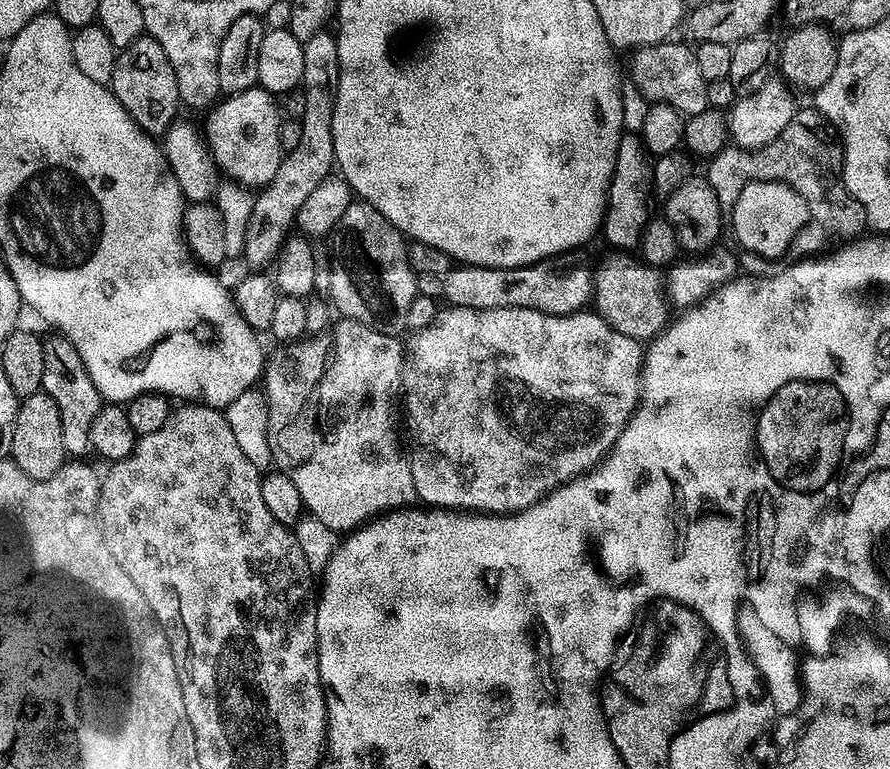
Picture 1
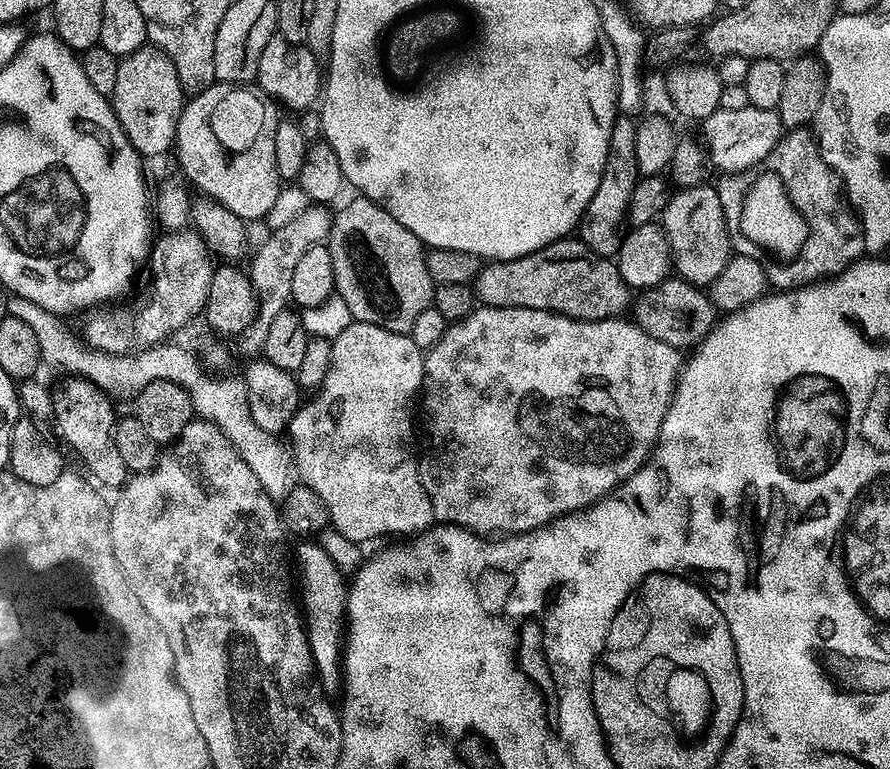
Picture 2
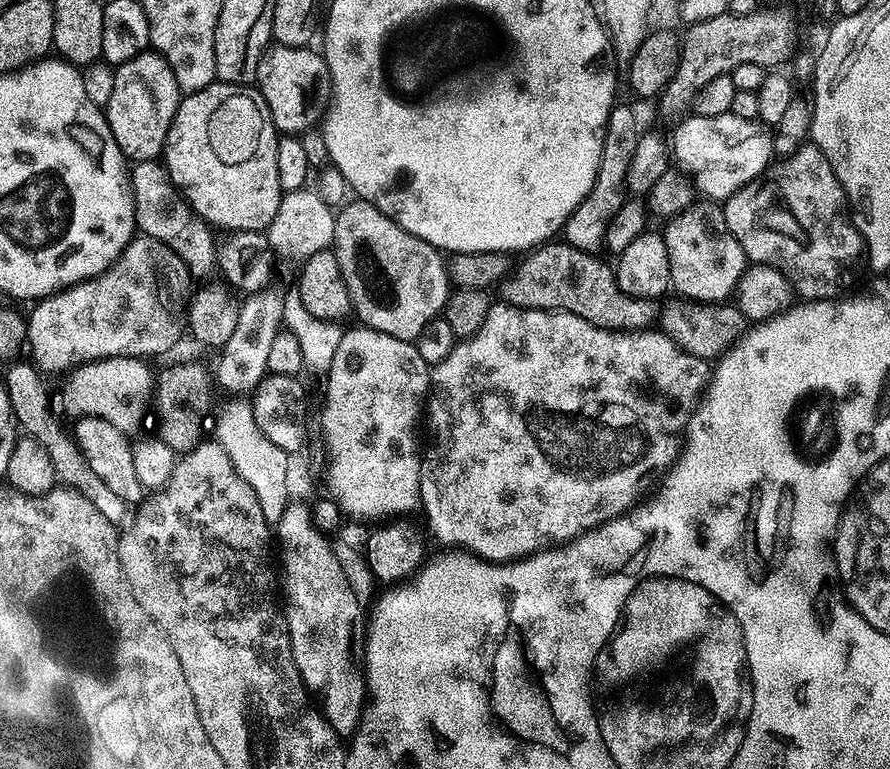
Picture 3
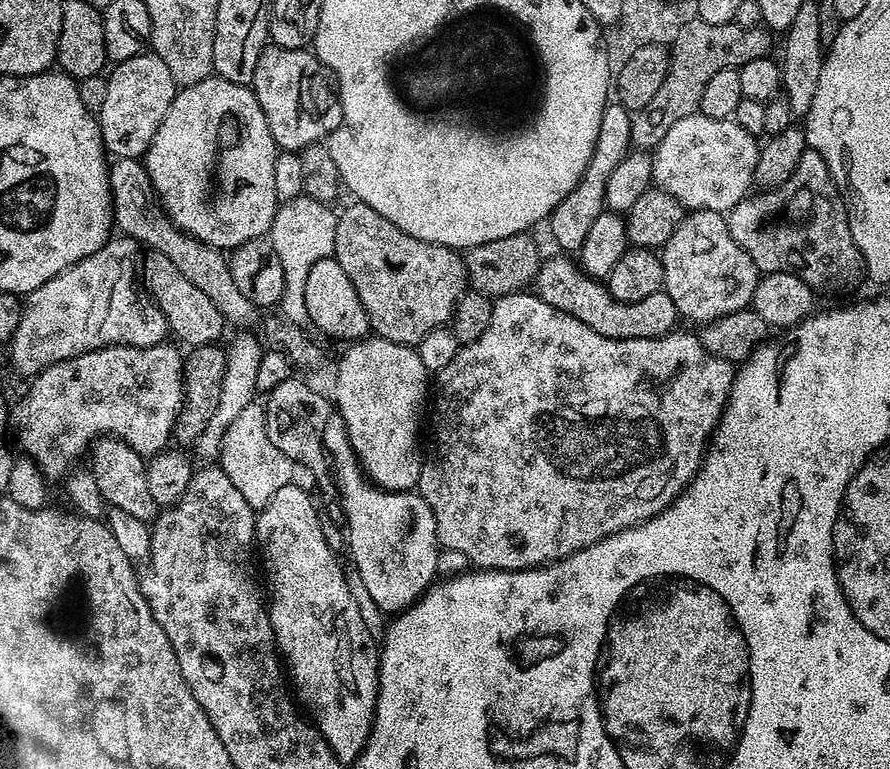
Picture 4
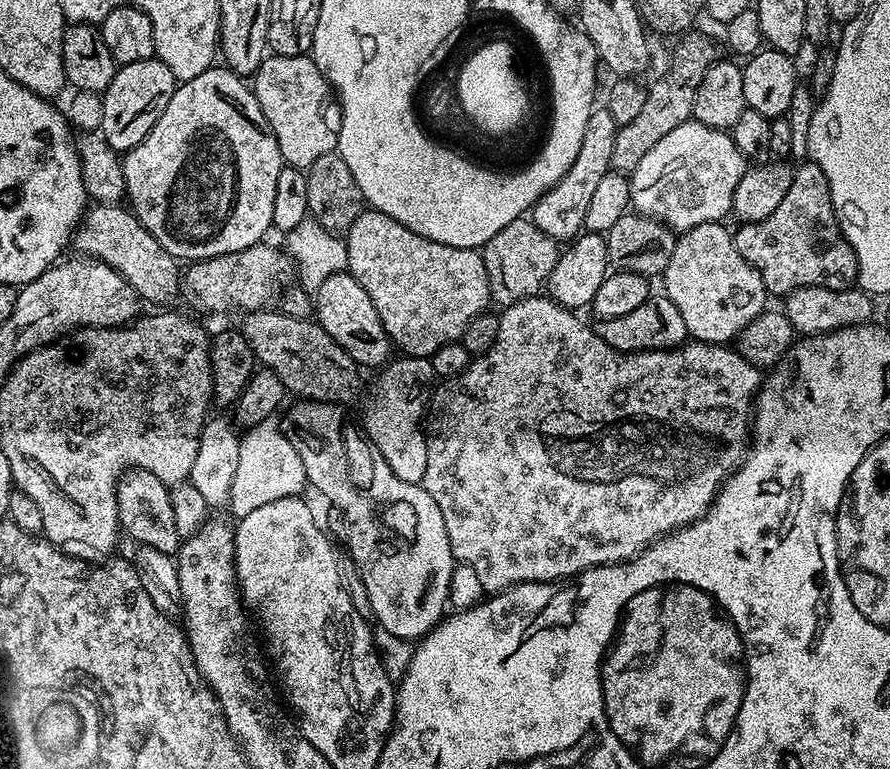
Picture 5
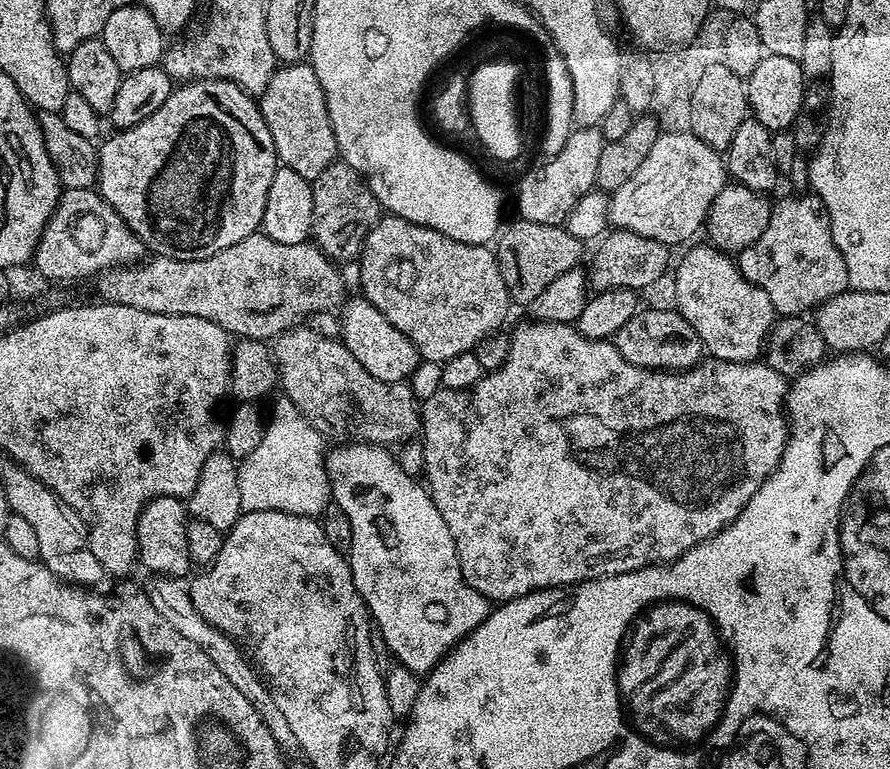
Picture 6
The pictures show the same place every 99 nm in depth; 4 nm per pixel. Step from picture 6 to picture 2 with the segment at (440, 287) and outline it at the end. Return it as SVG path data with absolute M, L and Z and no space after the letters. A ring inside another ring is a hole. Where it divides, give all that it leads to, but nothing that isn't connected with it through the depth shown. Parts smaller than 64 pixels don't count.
M355 199L333 215L332 229L326 241L330 262L334 264L335 295L346 302L353 321L382 326L382 330L391 332L411 333L418 314L432 304L434 283L427 269L426 245L380 204L373 200Z

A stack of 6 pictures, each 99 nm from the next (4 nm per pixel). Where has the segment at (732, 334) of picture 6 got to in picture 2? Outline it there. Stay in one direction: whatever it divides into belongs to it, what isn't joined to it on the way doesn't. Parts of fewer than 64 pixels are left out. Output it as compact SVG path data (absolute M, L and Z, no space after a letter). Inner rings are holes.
M711 183L673 191L662 215L662 227L670 242L675 275L688 284L707 286L714 282L734 255L734 245L726 230L726 214L722 214L722 198Z

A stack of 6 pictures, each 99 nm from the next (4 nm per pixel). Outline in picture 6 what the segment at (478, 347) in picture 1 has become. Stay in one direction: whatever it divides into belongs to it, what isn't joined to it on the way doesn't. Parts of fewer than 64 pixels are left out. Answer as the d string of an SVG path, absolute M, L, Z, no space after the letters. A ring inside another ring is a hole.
M536 320L531 323L524 324L516 333L511 333L509 356L502 366L498 366L497 369L485 374L473 388L450 390L441 386L437 392L430 394L428 400L423 401L420 410L422 443L424 446L423 479L426 481L428 491L432 493L434 506L438 506L438 514L442 514L442 519L445 520L446 527L450 530L450 538L454 538L454 546L458 554L462 578L466 578L466 582L470 586L474 586L474 590L478 590L478 594L482 594L489 602L503 602L513 600L514 598L522 598L526 594L537 592L543 588L566 588L573 584L581 584L587 580L597 580L603 576L613 576L614 574L626 574L634 570L642 570L643 568L650 567L652 564L670 564L682 554L686 554L686 550L698 546L702 541L710 539L714 534L718 534L730 522L734 522L734 518L738 518L738 514L742 514L746 502L750 502L750 498L754 498L754 494L762 486L764 479L780 464L784 448L788 444L786 401L790 384L786 377L778 374L778 370L774 370L768 363L753 362L743 364L742 362L726 362L725 360L717 360L715 358L705 358L695 368L687 368L685 372L655 372L652 368L639 368L630 362L626 362L626 358L622 358L622 354L618 354L615 343L607 340L591 340L590 338L586 338L571 323L559 324L554 321L542 320Z

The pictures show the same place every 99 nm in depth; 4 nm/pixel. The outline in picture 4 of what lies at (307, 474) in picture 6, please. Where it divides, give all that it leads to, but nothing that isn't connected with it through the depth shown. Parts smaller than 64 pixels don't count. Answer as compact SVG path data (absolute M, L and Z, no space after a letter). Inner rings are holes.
M253 402L230 422L226 434L222 438L222 450L218 457L218 467L234 482L234 486L242 493L242 498L250 502L253 510L259 510L267 506L270 498L282 490L293 479L293 461L288 459L274 442L270 442L270 434L266 434L266 418L264 417L264 405Z

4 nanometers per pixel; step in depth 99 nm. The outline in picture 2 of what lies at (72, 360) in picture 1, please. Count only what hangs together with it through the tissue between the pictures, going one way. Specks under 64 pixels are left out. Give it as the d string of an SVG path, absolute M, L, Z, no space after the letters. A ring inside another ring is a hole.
M68 374L57 388L51 389L52 414L51 423L56 423L56 432L72 447L72 452L84 463L83 471L101 489L119 490L128 483L130 473L126 462L112 444L112 429L116 427L118 412L112 409L113 401L107 392L102 391L94 382L83 376Z

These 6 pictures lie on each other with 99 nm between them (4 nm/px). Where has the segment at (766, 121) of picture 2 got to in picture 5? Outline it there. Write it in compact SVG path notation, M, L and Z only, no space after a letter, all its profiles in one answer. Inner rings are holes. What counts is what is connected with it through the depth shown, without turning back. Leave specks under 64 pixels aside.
M687 120L682 126L674 126L662 142L648 151L646 158L632 169L632 208L643 216L661 220L676 234L689 232L694 226L723 221L732 211L732 195L746 171L746 157L740 152L727 131Z

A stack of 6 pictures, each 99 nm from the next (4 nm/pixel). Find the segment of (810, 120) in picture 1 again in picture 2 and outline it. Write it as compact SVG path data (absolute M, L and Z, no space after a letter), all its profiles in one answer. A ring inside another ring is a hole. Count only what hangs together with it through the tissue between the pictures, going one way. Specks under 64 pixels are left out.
M807 127L785 131L764 161L788 180L785 189L790 190L794 206L812 225L812 238L808 247L799 252L799 262L767 269L768 279L777 289L787 290L836 276L865 255L864 227L860 225L860 218L846 199L840 177L822 158L820 145Z

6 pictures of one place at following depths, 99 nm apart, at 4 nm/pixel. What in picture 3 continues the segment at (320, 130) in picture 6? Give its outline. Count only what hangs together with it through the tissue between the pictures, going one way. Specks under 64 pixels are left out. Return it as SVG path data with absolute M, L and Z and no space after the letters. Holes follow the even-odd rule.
M273 43L264 49L264 57L258 62L254 84L258 89L259 99L264 100L270 110L277 133L301 134L308 128L317 127L328 110L332 98L332 79L328 73L328 63L319 51L311 52L312 50L308 46L295 48Z

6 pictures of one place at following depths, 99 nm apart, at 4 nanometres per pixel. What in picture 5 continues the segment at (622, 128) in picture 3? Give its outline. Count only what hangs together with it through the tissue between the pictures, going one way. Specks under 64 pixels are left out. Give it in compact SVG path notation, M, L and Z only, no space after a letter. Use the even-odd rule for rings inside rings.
M607 106L593 107L590 122L586 126L586 138L574 166L570 166L568 173L549 192L545 192L530 210L531 222L551 240L571 242L585 231L584 219L586 210L590 207L590 198L593 197L598 182L602 182L602 178L606 178L612 168L617 127L614 118L610 118Z

